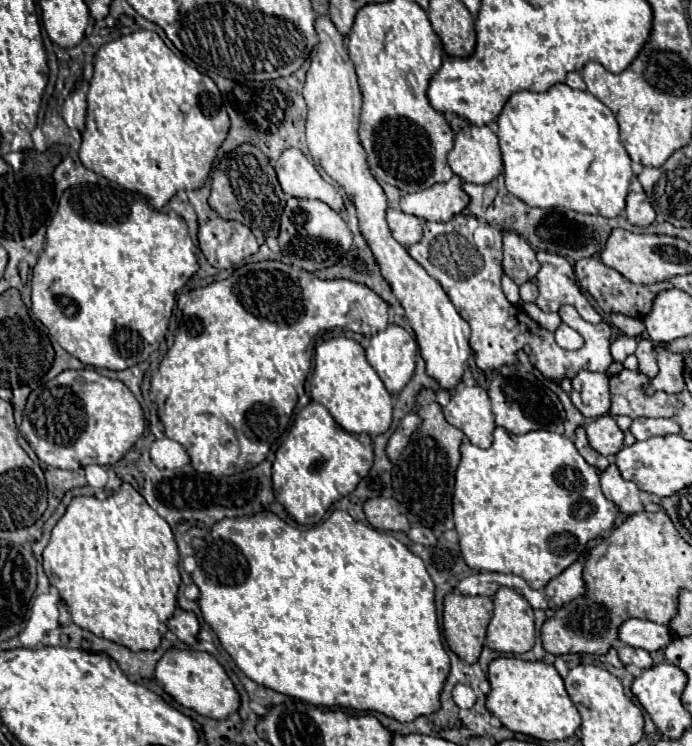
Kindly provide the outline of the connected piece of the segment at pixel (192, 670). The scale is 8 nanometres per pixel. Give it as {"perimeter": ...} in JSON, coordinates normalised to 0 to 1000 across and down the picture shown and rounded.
{"perimeter":[[[246,869],[228,885],[228,890],[223,895],[223,909],[228,914],[234,914],[237,928],[243,933],[249,933],[260,946],[283,952],[289,960],[324,965],[324,962],[329,962],[329,957],[344,954],[344,949],[347,949],[347,933],[344,933],[341,922],[335,920],[332,909],[327,906],[327,901],[315,890],[315,885],[309,879],[303,879],[301,874]]]}

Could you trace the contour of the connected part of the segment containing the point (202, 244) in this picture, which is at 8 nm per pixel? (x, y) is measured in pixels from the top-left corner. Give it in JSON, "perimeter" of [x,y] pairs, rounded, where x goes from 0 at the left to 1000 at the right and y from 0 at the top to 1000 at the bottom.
{"perimeter":[[[309,282],[301,287],[298,300],[289,303],[289,308],[286,308],[286,324],[292,340],[298,343],[298,349],[309,359],[315,359],[315,362],[347,357],[358,343],[364,343],[364,340],[373,338],[373,324],[370,324],[367,314],[361,311],[358,303],[353,303],[347,298],[338,298],[338,295],[324,295]]]}

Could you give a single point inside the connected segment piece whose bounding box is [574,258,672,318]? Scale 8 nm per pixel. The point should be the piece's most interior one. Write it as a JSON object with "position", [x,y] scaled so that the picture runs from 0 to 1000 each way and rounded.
{"position":[880,387]}

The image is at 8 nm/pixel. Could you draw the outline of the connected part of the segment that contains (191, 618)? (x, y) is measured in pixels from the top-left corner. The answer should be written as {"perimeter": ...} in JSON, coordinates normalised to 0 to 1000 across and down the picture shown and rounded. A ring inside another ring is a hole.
{"perimeter":[[[257,818],[240,836],[257,853],[257,858],[263,858],[272,866],[283,863],[283,850],[289,845],[289,836],[286,836],[286,828],[280,820]]]}

